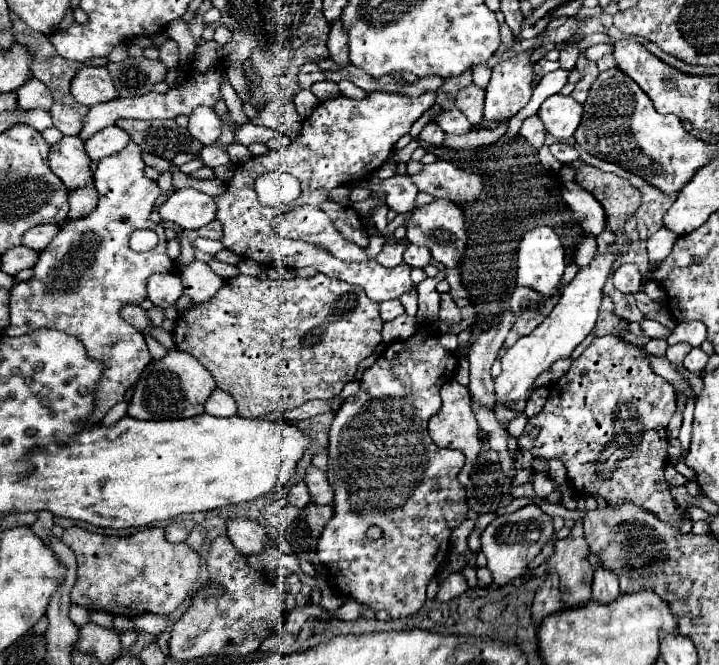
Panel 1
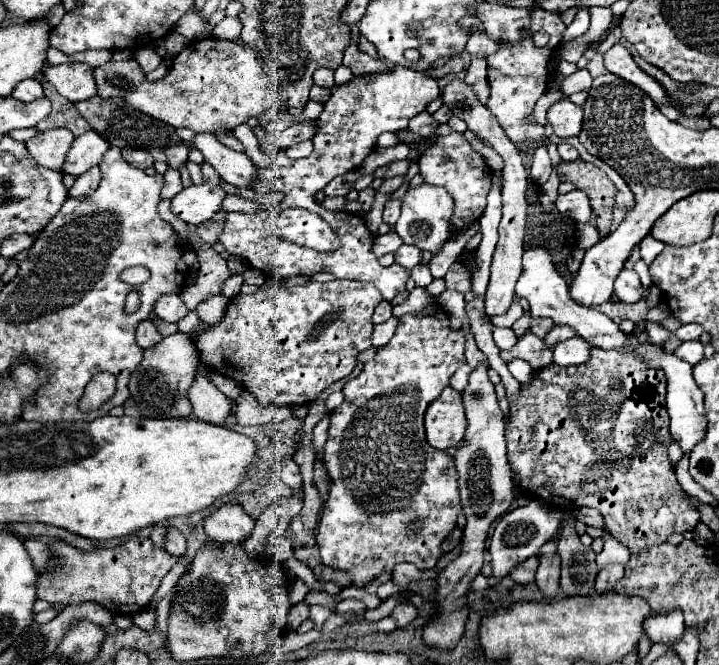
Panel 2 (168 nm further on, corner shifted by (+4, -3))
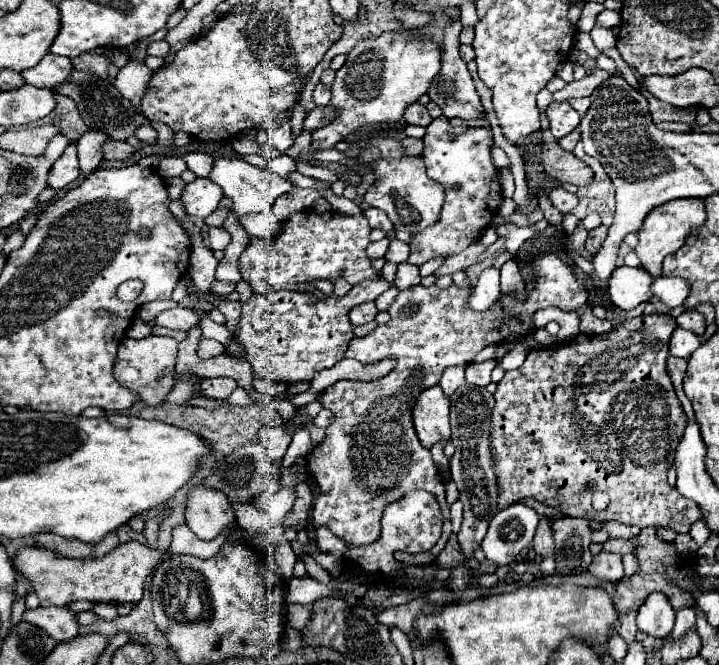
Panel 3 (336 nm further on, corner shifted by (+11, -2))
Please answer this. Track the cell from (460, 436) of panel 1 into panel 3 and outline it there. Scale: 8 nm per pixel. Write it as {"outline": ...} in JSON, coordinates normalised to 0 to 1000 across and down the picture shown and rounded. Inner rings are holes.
{"outline":[[[601,580],[579,598],[573,617],[576,647],[590,674],[626,659],[626,605],[612,580]]]}

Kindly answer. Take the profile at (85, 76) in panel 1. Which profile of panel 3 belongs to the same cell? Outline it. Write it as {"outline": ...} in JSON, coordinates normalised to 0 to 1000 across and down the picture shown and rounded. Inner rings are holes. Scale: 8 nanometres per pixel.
{"outline":[[[67,78],[47,102],[33,105],[31,117],[36,126],[53,132],[75,132],[97,117],[97,105],[100,105],[100,93],[95,87]]]}

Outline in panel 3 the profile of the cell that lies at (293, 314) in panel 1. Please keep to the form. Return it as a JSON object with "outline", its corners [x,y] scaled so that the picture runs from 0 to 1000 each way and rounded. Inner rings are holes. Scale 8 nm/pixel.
{"outline":[[[523,415],[523,421],[503,421],[476,448],[459,445],[453,451],[442,451],[439,445],[403,436],[378,439],[370,445],[353,442],[337,457],[331,496],[353,562],[401,577],[434,571],[439,559],[465,550],[478,538],[484,514],[492,508],[484,469],[503,454],[523,451],[540,433],[542,424],[531,415]]]}

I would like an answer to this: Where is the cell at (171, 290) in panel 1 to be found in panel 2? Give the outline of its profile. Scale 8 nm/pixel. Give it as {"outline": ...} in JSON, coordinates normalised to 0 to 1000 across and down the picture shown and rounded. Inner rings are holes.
{"outline":[[[227,444],[216,456],[216,471],[218,471],[218,477],[224,477],[229,483],[246,486],[249,480],[255,480],[260,474],[260,465],[249,444]]]}

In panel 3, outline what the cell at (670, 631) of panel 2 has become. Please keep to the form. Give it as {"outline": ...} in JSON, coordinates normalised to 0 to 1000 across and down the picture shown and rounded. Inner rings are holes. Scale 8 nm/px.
{"outline":[[[907,893],[887,917],[887,944],[910,959],[926,959],[937,944],[940,920],[924,893]]]}

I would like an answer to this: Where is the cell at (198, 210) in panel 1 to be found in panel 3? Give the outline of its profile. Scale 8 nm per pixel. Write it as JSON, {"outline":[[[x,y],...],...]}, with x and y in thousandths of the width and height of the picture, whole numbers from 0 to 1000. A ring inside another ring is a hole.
{"outline":[[[273,268],[270,274],[264,274],[253,292],[259,319],[264,325],[278,325],[287,328],[289,322],[295,322],[306,301],[309,301],[309,283],[303,277],[298,277],[292,268]]]}

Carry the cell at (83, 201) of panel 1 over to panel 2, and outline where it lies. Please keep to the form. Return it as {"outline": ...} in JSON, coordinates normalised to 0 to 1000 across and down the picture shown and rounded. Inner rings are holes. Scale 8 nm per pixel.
{"outline":[[[127,251],[121,260],[115,260],[115,263],[102,275],[102,281],[96,284],[96,296],[110,296],[110,299],[115,299],[115,296],[127,293],[127,290],[135,284],[138,269],[140,269],[138,251]]]}

